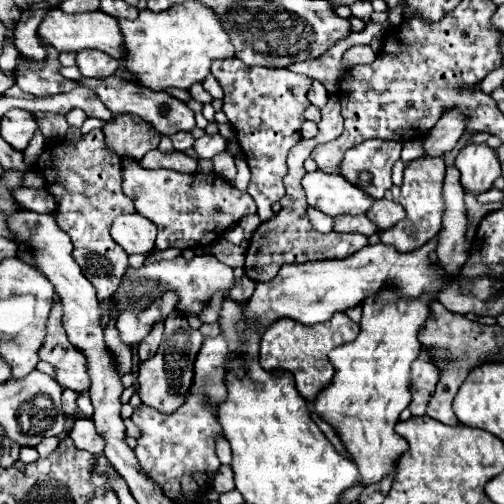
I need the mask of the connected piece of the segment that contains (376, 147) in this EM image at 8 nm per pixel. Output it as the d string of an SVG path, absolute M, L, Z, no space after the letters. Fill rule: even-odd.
M364 140L344 154L340 176L366 192L370 198L380 200L392 188L392 166L400 158L402 144L392 140Z

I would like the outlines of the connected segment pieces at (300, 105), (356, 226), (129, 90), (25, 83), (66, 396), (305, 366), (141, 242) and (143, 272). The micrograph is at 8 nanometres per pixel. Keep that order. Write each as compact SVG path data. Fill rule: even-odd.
M214 60L212 74L224 90L224 114L228 116L242 154L252 172L248 194L258 206L260 220L270 220L274 216L272 204L284 196L282 178L286 176L286 156L294 144L298 144L300 126L304 122L302 112L310 104L306 94L310 88L310 78L294 74L286 68L260 68L246 66L242 60Z
M338 216L334 218L334 230L336 232L358 232L364 236L376 234L376 226L366 216Z
M82 76L82 78L78 78L78 84L92 88L96 92L96 96L100 96L102 104L108 106L108 110L114 112L116 116L120 116L120 114L138 116L144 122L152 124L160 134L176 134L180 130L190 132L196 126L194 112L186 106L186 102L182 102L174 96L168 96L166 92L152 92L152 90L148 90L144 86L138 86L134 82L126 82L120 76L108 76L104 80L92 80L92 78Z
M54 48L48 50L48 60L46 62L32 62L20 58L18 64L18 78L16 84L32 96L52 96L60 92L70 92L76 88L72 80L66 80L64 76L58 74L60 62L58 62L58 52Z
M63 390L62 394L62 411L67 416L71 416L78 410L77 399L80 394L72 390Z
M342 312L332 316L332 320L328 320L324 324L312 324L312 326L296 324L296 320L276 320L276 324L270 324L262 334L260 364L264 370L282 368L282 370L292 372L296 378L298 392L302 394L302 398L312 402L318 396L318 392L336 374L332 362L328 360L328 352L340 344L354 340L358 336L358 332L360 332L360 326L354 324Z
M138 212L124 214L112 222L110 234L128 254L144 254L154 248L156 226Z
M212 254L208 256L194 256L192 260L184 260L182 256L174 258L174 260L156 260L152 264L146 264L142 268L128 268L124 280L120 282L120 288L116 290L116 294L110 296L112 302L122 302L124 300L154 300L158 296L162 296L168 290L174 290L178 294L178 310L180 312L194 312L198 314L202 308L206 308L206 304L210 302L210 298L220 290L224 294L228 294L230 286L234 282L234 270L228 268L226 264L220 264L218 258L214 258Z

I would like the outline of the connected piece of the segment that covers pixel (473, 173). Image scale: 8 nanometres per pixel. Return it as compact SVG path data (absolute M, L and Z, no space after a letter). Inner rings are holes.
M486 144L464 146L456 156L456 168L462 172L464 190L474 196L488 192L500 176L498 156Z

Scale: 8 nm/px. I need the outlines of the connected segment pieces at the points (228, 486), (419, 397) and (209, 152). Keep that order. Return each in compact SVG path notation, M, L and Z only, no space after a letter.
M220 466L216 476L212 478L212 490L216 492L230 492L234 490L234 478L232 478L232 468L230 466Z
M422 352L418 360L412 364L412 378L410 378L410 392L412 392L412 402L410 402L410 412L412 416L424 416L426 406L430 396L434 394L436 382L440 378L440 370L436 372L436 366L428 360L428 354Z
M204 134L202 138L198 138L194 142L194 150L196 150L198 158L212 158L214 154L226 150L226 140L220 134L216 134L216 136Z

